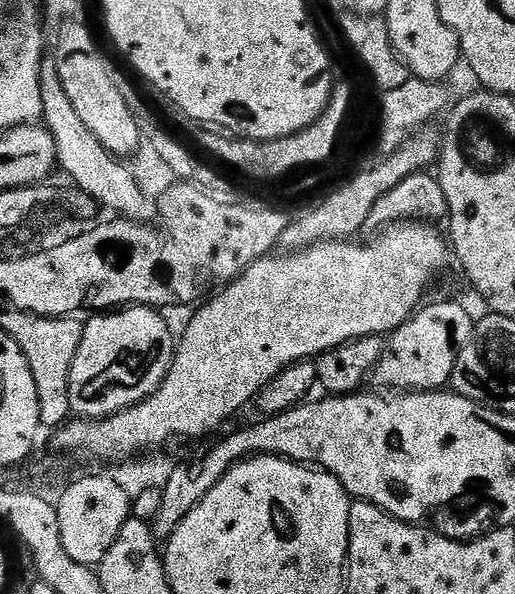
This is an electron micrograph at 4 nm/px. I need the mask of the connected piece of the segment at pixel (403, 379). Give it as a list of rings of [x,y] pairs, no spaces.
[[[447,300],[444,304],[431,304],[420,307],[411,319],[390,333],[387,340],[387,349],[379,367],[375,369],[374,379],[379,379],[387,390],[406,390],[407,392],[434,392],[443,390],[450,385],[451,375],[455,369],[455,363],[459,352],[471,341],[473,331],[473,319],[459,304]]]

